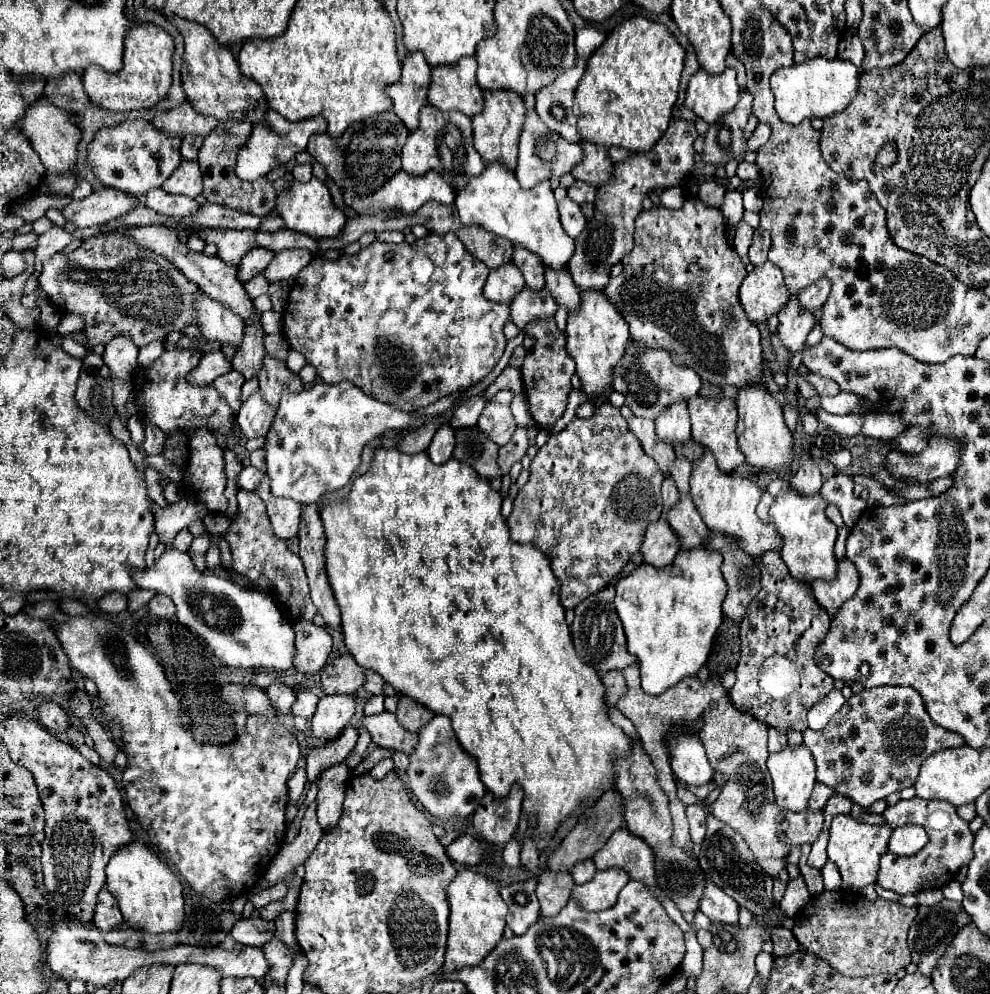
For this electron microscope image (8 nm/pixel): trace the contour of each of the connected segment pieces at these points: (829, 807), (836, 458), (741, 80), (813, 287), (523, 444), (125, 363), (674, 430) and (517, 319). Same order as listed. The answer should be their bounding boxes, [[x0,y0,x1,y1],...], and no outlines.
[[823,794,853,830],[824,449,852,470],[726,52,746,90],[798,278,830,310],[498,426,528,474],[102,334,138,380],[656,400,690,444],[510,288,558,330]]

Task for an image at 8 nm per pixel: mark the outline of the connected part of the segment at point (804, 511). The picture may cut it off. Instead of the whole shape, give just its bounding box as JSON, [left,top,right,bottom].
[770,486,836,582]

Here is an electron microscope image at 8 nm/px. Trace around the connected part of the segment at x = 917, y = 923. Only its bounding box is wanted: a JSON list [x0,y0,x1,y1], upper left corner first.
[908,900,970,976]

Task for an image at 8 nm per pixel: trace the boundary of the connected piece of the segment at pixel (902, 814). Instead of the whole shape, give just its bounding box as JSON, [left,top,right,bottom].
[878,798,974,894]

